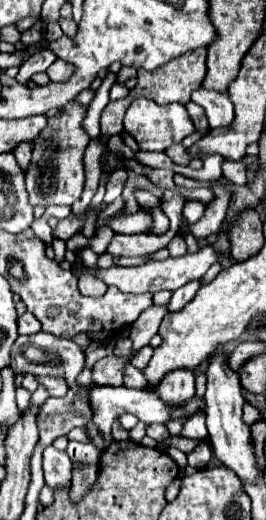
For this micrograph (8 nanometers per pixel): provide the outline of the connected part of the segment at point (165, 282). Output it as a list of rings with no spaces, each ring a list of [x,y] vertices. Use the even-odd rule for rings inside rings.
[[[204,246],[200,248],[198,252],[188,252],[184,256],[178,256],[178,258],[166,258],[166,260],[152,260],[152,262],[146,262],[142,266],[136,266],[136,268],[124,268],[124,266],[112,266],[108,270],[104,268],[88,268],[86,264],[72,264],[72,274],[76,278],[80,278],[84,272],[90,272],[94,278],[102,280],[106,286],[116,286],[118,290],[122,292],[158,292],[158,290],[178,290],[178,286],[184,286],[188,280],[194,280],[194,278],[200,278],[206,274],[206,270],[214,264],[214,262],[220,262],[222,256],[230,256],[226,252],[218,252],[214,246]]]

